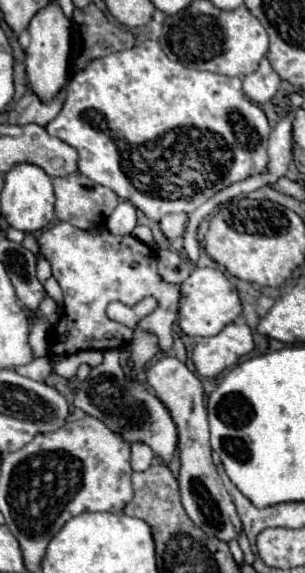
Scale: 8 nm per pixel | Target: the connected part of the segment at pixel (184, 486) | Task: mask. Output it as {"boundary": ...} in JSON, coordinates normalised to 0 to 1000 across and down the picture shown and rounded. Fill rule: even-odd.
{"boundary":[[[531,623],[511,637],[485,640],[472,647],[479,665],[511,682],[511,693],[544,707],[557,717],[577,749],[584,749],[584,791],[590,791],[590,871],[597,885],[610,888],[616,902],[636,909],[643,920],[656,920],[682,937],[708,937],[728,944],[754,944],[780,934],[793,923],[793,913],[774,899],[774,885],[748,864],[748,857],[728,846],[721,829],[708,825],[708,815],[695,808],[695,780],[689,780],[689,745],[682,745],[682,724],[669,714],[669,686],[662,668],[649,658],[584,627]]]}

